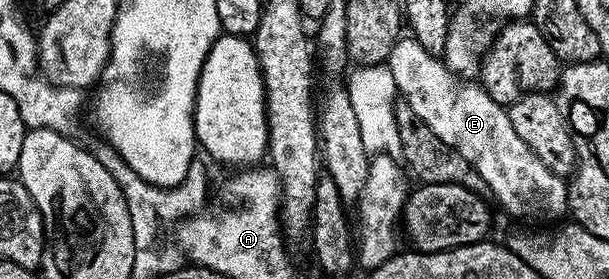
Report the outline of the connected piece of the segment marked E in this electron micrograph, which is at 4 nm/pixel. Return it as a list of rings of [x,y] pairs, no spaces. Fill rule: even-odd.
[[[402,35],[398,41],[392,46],[390,50],[390,54],[387,57],[385,65],[390,68],[390,71],[393,75],[394,86],[396,89],[396,93],[404,99],[407,103],[407,106],[410,108],[414,114],[421,119],[421,121],[425,124],[429,125],[430,131],[436,133],[437,138],[444,140],[445,144],[449,144],[450,147],[453,148],[454,151],[461,153],[461,156],[465,157],[465,160],[468,160],[470,166],[474,168],[475,171],[481,176],[486,189],[491,190],[494,196],[497,198],[498,202],[503,206],[504,210],[509,212],[513,216],[525,216],[527,218],[541,218],[543,216],[547,218],[555,218],[551,220],[557,220],[557,218],[564,214],[564,216],[568,213],[568,198],[567,198],[567,188],[568,183],[562,179],[560,175],[555,175],[547,169],[545,164],[541,162],[541,160],[537,159],[537,156],[533,155],[532,150],[529,148],[527,144],[525,144],[524,140],[521,139],[521,136],[517,136],[517,132],[514,131],[513,124],[509,121],[509,116],[506,111],[506,107],[503,107],[497,104],[490,96],[488,96],[487,91],[481,87],[480,85],[475,84],[475,86],[471,84],[467,84],[465,80],[459,79],[445,64],[441,64],[440,59],[435,55],[435,57],[426,47],[420,45],[418,41],[412,38],[410,35]]]

